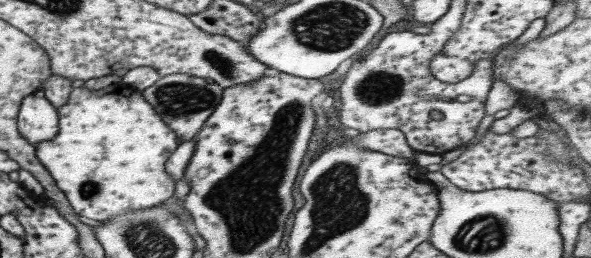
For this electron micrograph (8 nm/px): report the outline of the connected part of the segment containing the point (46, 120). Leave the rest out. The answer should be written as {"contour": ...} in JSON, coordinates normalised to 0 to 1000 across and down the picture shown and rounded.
{"contour":[[[71,349],[41,372],[32,399],[27,450],[32,519],[52,566],[83,543],[96,512],[93,415],[76,380]]]}

